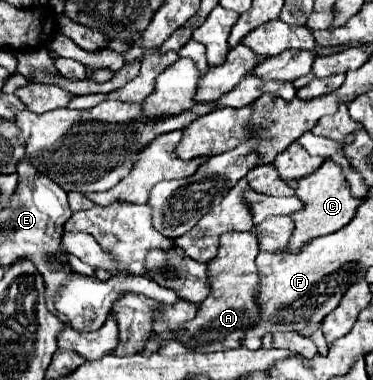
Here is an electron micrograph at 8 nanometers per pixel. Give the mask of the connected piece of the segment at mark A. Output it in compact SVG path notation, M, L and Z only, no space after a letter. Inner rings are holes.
M255 230L247 232L227 232L223 236L219 254L207 264L211 276L211 296L199 304L195 320L187 322L187 338L179 338L195 352L219 352L229 348L239 348L243 344L245 332L261 322L259 310L259 272L255 258L259 254L259 234Z

